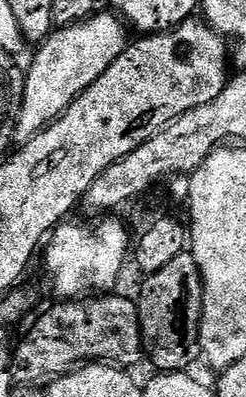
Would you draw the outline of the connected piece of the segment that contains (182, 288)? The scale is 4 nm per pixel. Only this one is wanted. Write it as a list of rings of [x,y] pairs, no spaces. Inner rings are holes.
[[[186,252],[175,256],[163,272],[159,272],[156,281],[161,282],[162,290],[156,290],[149,286],[145,295],[139,298],[139,309],[141,312],[141,340],[144,353],[150,358],[161,372],[188,371],[193,357],[198,357],[201,348],[201,315],[203,313],[203,283],[201,280],[201,269],[197,267],[197,261],[193,259],[192,253]]]

